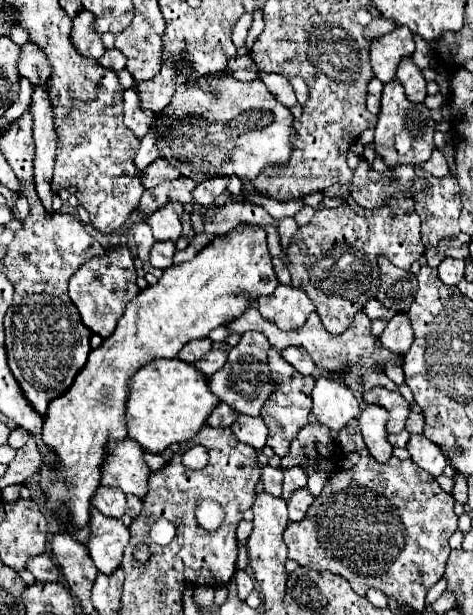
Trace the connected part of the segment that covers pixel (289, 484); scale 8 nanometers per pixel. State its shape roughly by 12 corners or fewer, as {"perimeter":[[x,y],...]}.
{"perimeter":[[301,468],[285,470],[283,478],[283,500],[305,488],[307,476]]}

